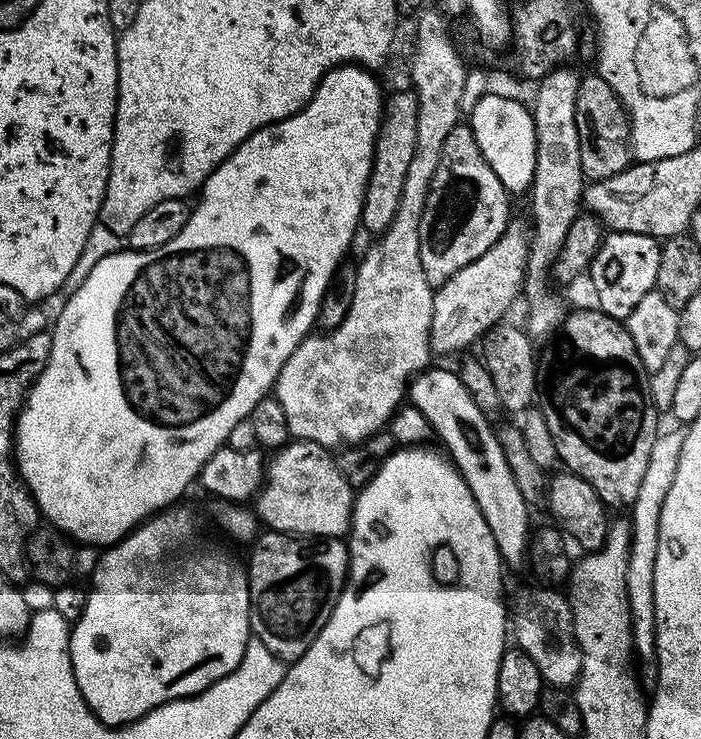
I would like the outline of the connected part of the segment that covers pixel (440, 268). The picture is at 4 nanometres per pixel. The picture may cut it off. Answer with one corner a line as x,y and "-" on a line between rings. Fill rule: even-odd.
471,123
456,124
454,130
450,130
450,134
442,146
442,158
432,179
420,223
422,270
430,283
439,286
449,280
458,270
462,270
462,266
475,265
482,258
482,254
489,252
500,241
501,236
507,231
510,217
513,215
508,200
510,200
510,194
502,186
498,174
494,174
490,162
486,162
472,133

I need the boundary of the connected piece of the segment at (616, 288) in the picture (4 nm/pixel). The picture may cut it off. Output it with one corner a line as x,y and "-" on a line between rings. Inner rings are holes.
609,231
592,255
590,273
596,291
595,307
610,318
627,321
630,310
656,288
661,241
654,236

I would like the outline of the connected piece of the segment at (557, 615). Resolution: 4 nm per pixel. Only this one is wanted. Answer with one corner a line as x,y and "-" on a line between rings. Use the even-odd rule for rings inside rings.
539,587
524,588
517,594
516,605
510,608
510,636
516,639
515,647
534,658
534,666
538,666
545,685
567,689
575,685
582,670
572,602
555,587

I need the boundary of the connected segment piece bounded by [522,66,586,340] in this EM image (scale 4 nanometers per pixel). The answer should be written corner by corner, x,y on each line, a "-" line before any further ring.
556,66
553,67
547,75
539,79
538,90
536,92
536,98
534,100
534,106
532,105
533,120
535,122
535,140
536,140
536,152
535,152
535,172
534,178
532,179
532,187
530,189
530,197
532,196
532,214
534,216
534,230
532,226
532,233
529,239
529,250
528,250
528,262
526,264
525,272
525,282
522,286
523,295
526,294
526,304
528,306
528,324
526,323
526,330
528,334
535,339
542,338
544,336
550,335
555,329
556,331
561,327
563,319
566,315
566,307
564,308
561,300
551,292
548,288
548,276
550,280
550,275
555,265
555,261
560,253
560,249
563,246
565,238
567,238
568,230
570,230
571,224
573,224
574,219
580,213
580,204
583,189
586,184
586,177
584,172
581,170
581,146
578,143
578,130
576,122
576,104
577,104
577,90
580,88
581,77
577,75
572,69
564,68
568,66

